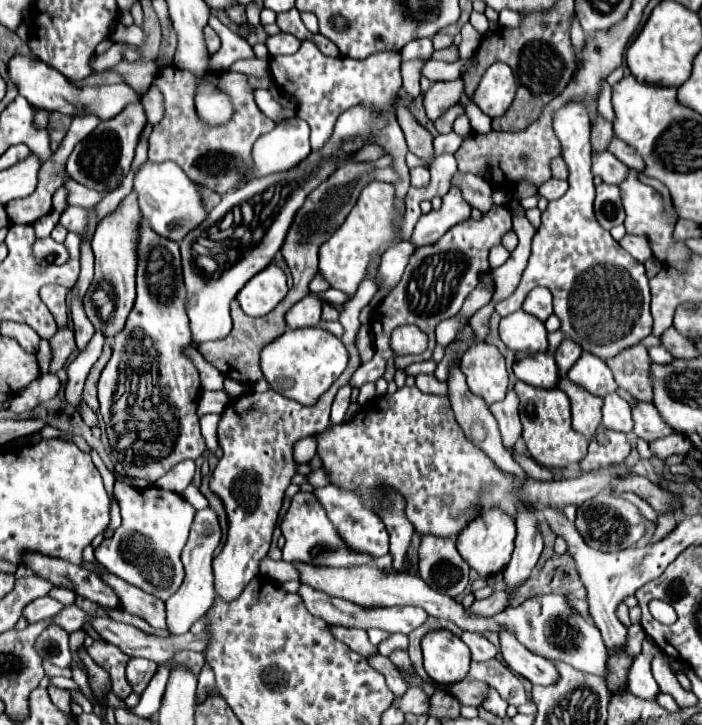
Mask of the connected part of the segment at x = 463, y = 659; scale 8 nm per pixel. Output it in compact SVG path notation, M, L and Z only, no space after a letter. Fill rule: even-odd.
M436 629L422 639L424 669L436 683L456 683L470 671L470 651L460 637Z

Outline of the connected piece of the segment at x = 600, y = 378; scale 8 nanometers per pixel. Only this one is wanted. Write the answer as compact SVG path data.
M582 353L582 359L578 359L578 363L574 363L574 367L568 371L568 379L598 397L604 397L618 389L606 363L590 353Z

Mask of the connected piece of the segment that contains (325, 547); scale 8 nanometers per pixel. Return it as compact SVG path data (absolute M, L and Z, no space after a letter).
M296 493L290 501L288 513L282 519L282 533L286 537L286 545L282 549L282 559L284 561L304 561L304 563L312 563L312 565L324 565L324 567L346 567L346 565L358 565L358 563L368 563L372 557L368 555L356 555L352 553L342 539L338 537L338 533L334 533L334 527L330 523L330 519L326 517L326 511L322 509L322 505L314 499L312 493Z

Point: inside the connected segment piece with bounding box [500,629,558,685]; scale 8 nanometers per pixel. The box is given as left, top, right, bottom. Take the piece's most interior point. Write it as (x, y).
(540, 671)

